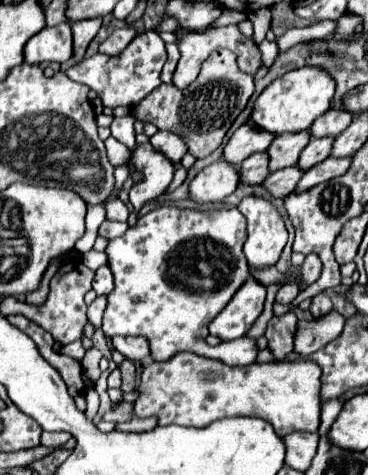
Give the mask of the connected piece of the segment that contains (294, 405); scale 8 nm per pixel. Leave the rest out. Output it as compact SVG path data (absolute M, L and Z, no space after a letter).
M180 352L180 356L164 362L150 364L140 378L142 394L134 404L134 414L140 418L158 416L158 424L178 424L178 426L194 426L204 428L214 420L232 418L232 416L256 416L270 422L280 438L304 430L316 432L320 424L320 366L312 360L300 362L266 362L266 364L250 364L250 366L226 366L220 360L210 360L202 356L192 356L192 352Z

